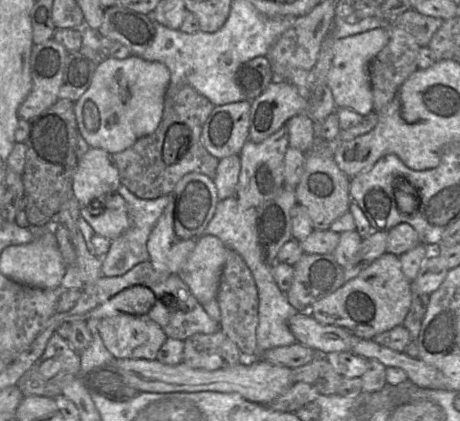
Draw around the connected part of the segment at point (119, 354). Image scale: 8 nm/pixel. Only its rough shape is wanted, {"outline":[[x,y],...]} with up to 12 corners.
{"outline":[[141,315],[98,320],[114,358],[156,360],[167,339]]}

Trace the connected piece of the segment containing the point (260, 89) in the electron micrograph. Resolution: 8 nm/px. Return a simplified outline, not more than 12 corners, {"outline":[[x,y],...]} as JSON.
{"outline":[[266,56],[243,63],[235,81],[249,101],[272,82]]}

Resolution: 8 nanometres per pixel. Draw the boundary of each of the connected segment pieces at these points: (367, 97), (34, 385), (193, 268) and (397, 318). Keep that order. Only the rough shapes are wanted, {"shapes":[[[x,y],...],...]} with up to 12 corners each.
{"shapes":[[[386,27],[334,40],[327,75],[338,108],[373,111],[368,66]],[[56,331],[17,382],[24,397],[55,398],[80,372]],[[204,235],[181,278],[201,304],[216,299],[227,248]],[[385,252],[315,301],[322,324],[372,339],[403,325],[411,283]]]}

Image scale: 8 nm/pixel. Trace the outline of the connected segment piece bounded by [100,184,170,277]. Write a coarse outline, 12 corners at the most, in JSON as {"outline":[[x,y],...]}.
{"outline":[[120,184],[129,227],[111,240],[102,275],[149,261],[147,240],[170,194],[142,199]]}

